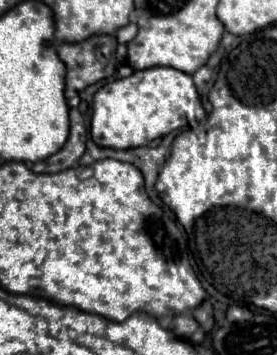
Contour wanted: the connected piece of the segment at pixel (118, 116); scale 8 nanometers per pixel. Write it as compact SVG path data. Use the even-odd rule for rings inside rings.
M155 66L101 86L93 98L89 132L97 146L125 150L145 146L173 130L194 128L205 116L195 82L189 74L167 66Z

